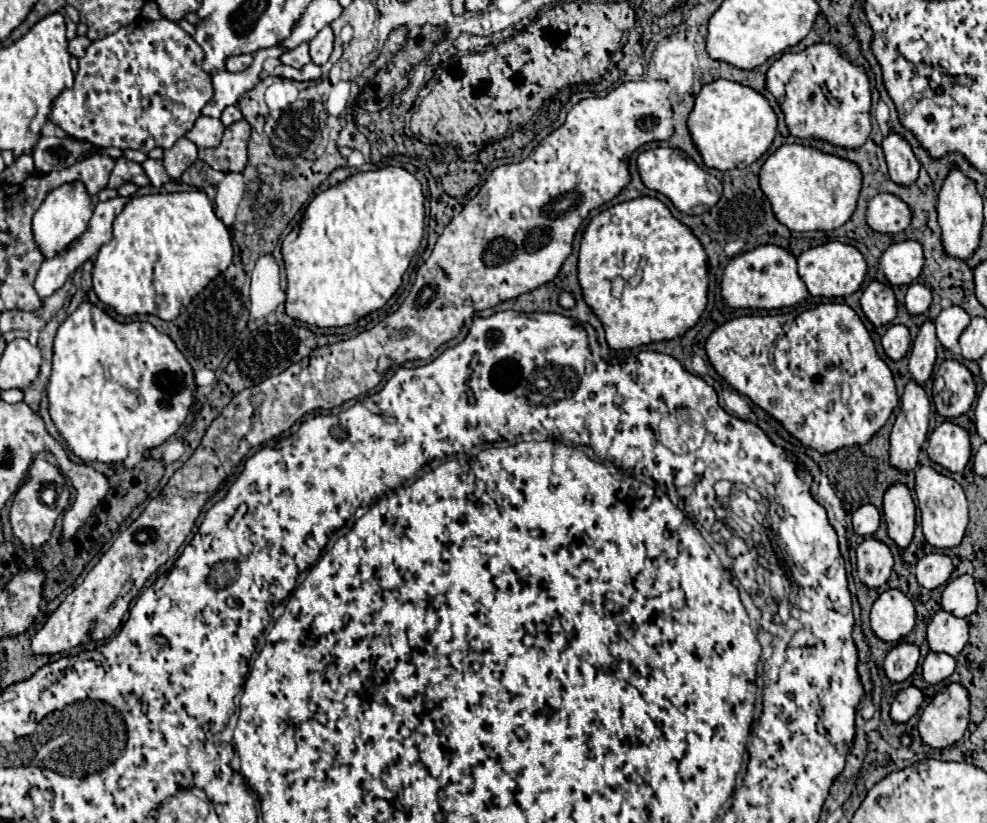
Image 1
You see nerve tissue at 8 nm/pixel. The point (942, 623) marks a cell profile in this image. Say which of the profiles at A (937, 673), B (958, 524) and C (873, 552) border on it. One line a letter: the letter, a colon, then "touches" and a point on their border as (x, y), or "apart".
A: touches (943, 652)
B: apart
C: apart

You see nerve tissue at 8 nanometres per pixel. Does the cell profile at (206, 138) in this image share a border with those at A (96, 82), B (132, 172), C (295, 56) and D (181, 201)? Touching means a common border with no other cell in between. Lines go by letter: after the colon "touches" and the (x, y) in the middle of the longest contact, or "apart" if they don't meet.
A: touches (192, 126)
B: apart
C: apart
D: apart

